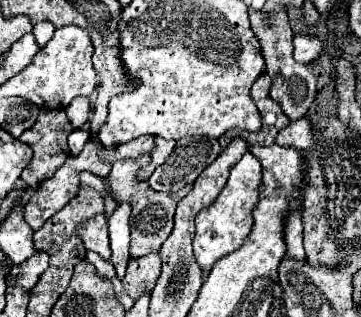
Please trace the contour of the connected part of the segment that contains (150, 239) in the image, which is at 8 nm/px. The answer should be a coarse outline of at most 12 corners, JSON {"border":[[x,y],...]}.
{"border":[[147,154],[117,160],[109,174],[115,200],[129,203],[131,258],[161,248],[175,206],[189,192],[153,192],[137,172]]}

